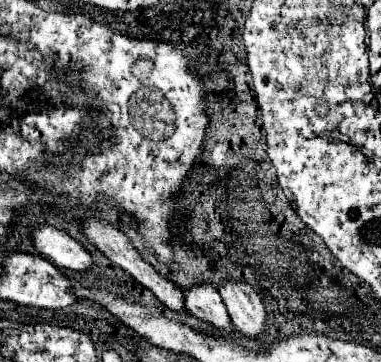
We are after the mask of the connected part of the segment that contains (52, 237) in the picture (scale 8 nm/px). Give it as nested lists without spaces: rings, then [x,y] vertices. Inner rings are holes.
[[[40,226],[32,232],[32,242],[40,254],[44,254],[50,262],[58,268],[74,270],[74,272],[88,272],[94,266],[90,252],[70,238],[64,230],[54,226]]]

